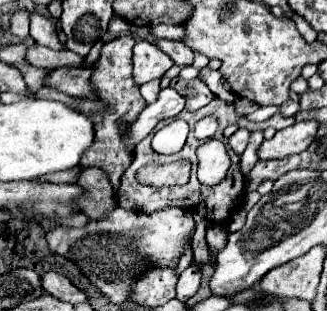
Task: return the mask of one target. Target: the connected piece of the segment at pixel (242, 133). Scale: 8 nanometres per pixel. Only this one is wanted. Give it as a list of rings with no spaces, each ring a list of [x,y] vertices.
[[[238,129],[232,137],[230,137],[230,147],[238,153],[238,155],[242,155],[242,151],[246,149],[246,145],[248,145],[248,141],[250,141],[250,131],[248,129]]]

